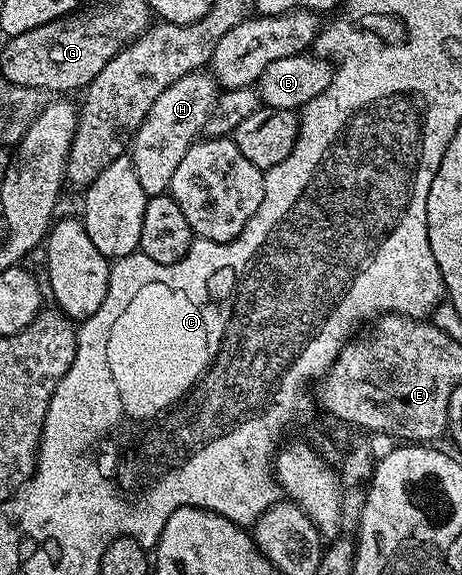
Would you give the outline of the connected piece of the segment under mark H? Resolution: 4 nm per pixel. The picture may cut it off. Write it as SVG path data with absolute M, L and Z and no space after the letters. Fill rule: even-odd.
M199 70L184 74L153 102L142 125L133 135L132 147L128 152L136 179L147 198L169 193L176 166L180 165L184 154L203 135L210 112L218 101L219 91L220 85L213 75L209 71Z

